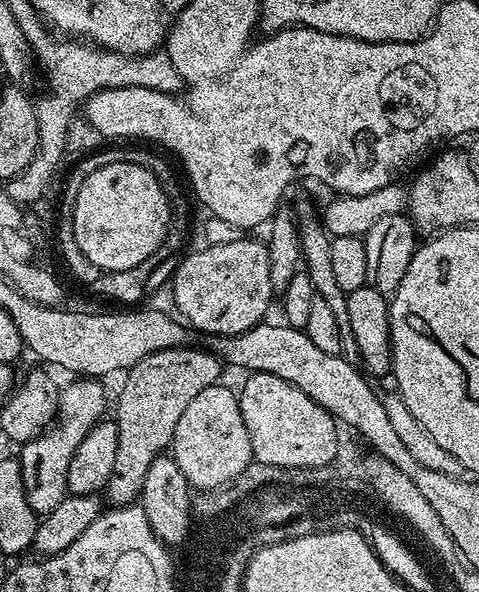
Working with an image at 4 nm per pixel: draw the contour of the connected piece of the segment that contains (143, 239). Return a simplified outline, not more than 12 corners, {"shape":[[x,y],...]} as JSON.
{"shape":[[153,171],[89,175],[73,233],[103,273],[161,247],[171,204]]}

